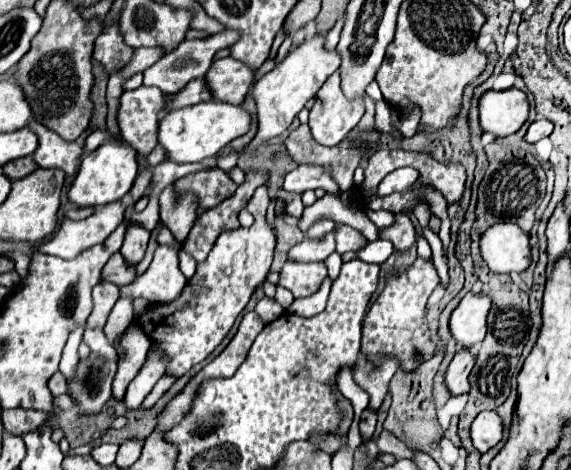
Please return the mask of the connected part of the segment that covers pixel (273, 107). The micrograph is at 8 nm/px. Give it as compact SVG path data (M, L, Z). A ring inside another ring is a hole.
M324 36L308 38L298 48L290 50L290 54L272 72L262 76L254 84L252 98L258 110L258 132L252 138L252 142L242 150L242 154L254 154L262 142L280 136L292 124L296 114L306 106L308 98L316 96L320 86L334 70L338 70L338 66L340 66L340 56L334 50L324 48Z

